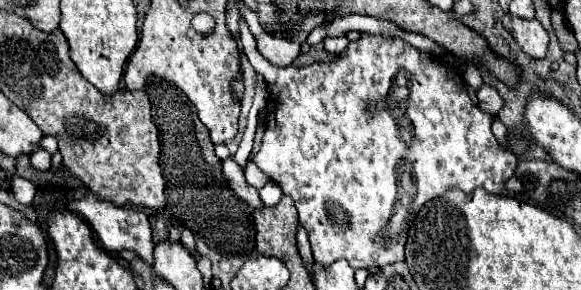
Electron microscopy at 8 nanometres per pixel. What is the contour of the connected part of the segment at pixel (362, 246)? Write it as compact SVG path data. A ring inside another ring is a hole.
M241 20L241 44L243 44L243 52L247 56L247 60L251 62L251 66L257 72L262 74L266 79L269 87L270 98L275 101L275 118L273 114L267 120L267 128L263 134L263 144L261 150L255 154L253 162L277 184L281 184L283 194L291 196L295 200L295 206L299 210L299 220L305 226L305 230L309 232L309 240L311 240L311 250L313 250L313 258L315 262L321 264L331 264L339 258L345 258L355 270L359 268L375 268L375 266L387 266L387 264L395 264L395 262L403 262L405 254L403 254L403 246L407 240L407 230L411 226L411 222L415 220L415 214L419 212L419 208L441 196L443 192L447 192L449 188L459 188L463 192L473 192L475 188L485 188L493 194L501 194L501 190L505 190L505 182L513 176L513 170L517 166L515 156L511 152L505 152L493 132L491 132L491 124L495 120L495 116L481 112L473 100L467 94L467 84L463 80L463 76L459 72L455 72L455 68L445 66L443 60L439 60L435 56L435 60L425 54L419 52L417 48L413 48L411 44L407 44L401 38L391 38L391 36L375 36L375 34L367 34L361 32L361 38L355 42L349 42L349 46L337 54L337 60L333 62L315 62L309 66L293 67L287 66L283 68L276 67L271 64L267 58L263 58L257 48L255 48L255 40L253 34L249 32L247 24Z

